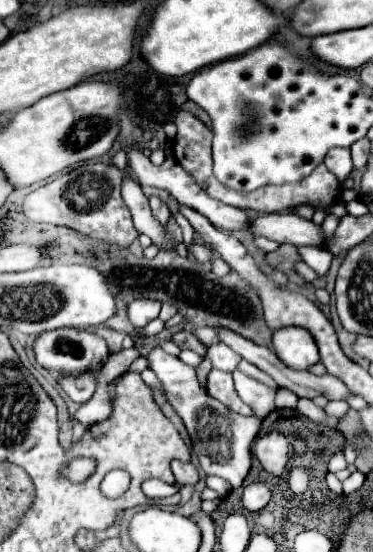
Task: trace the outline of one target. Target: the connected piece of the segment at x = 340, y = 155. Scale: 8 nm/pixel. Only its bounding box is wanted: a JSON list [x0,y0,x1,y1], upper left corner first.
[324,149,352,183]

